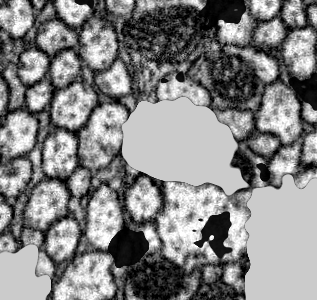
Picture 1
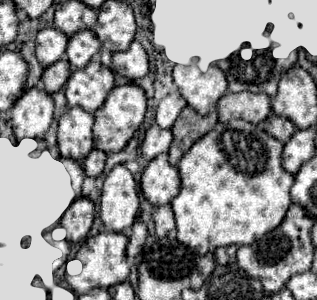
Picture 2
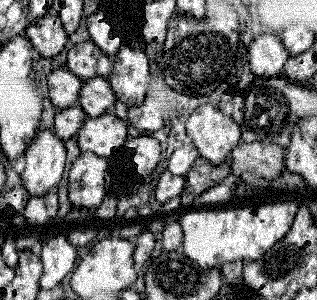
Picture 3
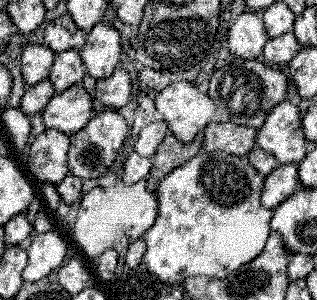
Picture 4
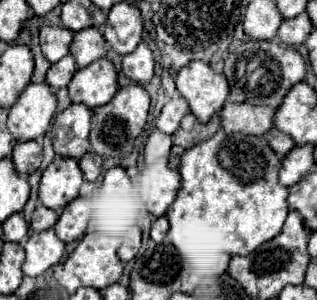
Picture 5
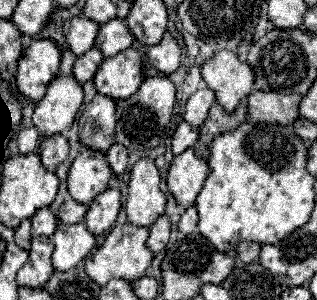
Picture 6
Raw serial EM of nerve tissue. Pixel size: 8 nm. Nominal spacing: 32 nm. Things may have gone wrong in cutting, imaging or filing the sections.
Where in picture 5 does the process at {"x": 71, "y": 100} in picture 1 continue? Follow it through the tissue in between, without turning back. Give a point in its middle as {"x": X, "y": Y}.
{"x": 95, "y": 86}

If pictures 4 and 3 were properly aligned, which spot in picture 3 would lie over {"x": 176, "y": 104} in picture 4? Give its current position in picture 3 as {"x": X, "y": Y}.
{"x": 204, "y": 129}

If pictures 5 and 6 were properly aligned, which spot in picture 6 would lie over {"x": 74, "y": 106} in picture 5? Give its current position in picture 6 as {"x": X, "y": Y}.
{"x": 100, "y": 99}

